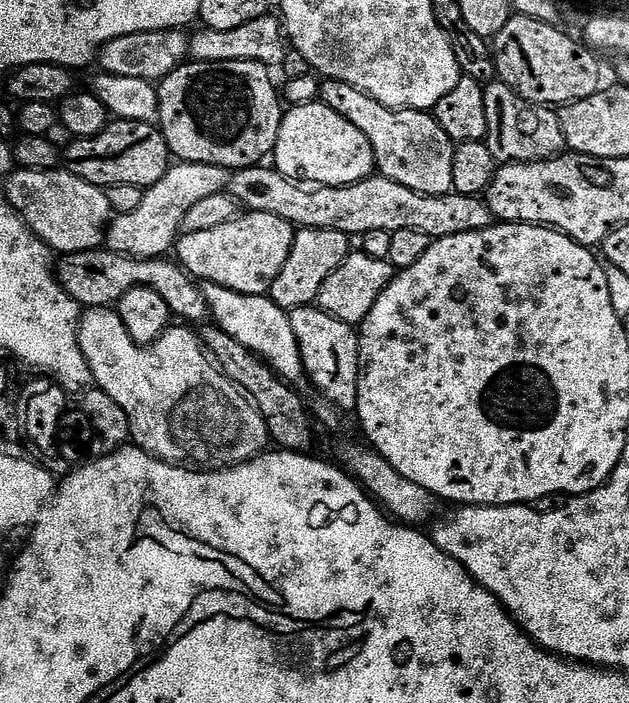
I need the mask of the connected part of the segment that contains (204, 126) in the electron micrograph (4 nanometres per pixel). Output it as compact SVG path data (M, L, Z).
M185 62L164 80L159 81L160 118L158 127L166 138L168 151L186 164L209 164L229 170L255 168L273 155L278 142L282 96L272 85L267 67L258 62Z

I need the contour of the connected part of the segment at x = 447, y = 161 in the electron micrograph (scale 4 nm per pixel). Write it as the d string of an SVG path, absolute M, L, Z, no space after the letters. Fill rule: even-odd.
M325 79L321 83L319 99L323 104L340 114L342 118L352 122L358 130L362 130L362 134L366 134L366 138L376 155L376 167L379 175L425 197L443 198L452 192L454 154L457 145L448 137L446 130L442 130L435 115L428 112L405 112L395 108L387 108L374 98L370 98L365 92L360 92L357 88L337 80Z

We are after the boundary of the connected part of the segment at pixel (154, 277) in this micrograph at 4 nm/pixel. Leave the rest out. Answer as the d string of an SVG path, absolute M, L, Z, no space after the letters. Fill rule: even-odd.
M97 250L94 252L69 252L63 257L64 260L58 264L58 279L62 287L69 292L77 304L85 309L90 308L106 308L109 306L119 305L122 294L126 294L135 288L152 288L158 294L162 294L162 298L166 302L166 306L172 312L173 317L179 318L181 321L192 322L188 320L200 320L203 316L209 315L208 303L204 301L204 293L201 285L197 283L193 277L189 276L179 263L173 262L168 258L157 258L154 260L138 260L131 256L121 256L119 252L111 250Z

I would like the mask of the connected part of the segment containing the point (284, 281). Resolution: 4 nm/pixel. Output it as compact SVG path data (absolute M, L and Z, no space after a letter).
M302 228L296 232L296 237L290 250L290 258L286 258L286 266L274 278L272 301L285 310L307 308L316 304L318 294L322 290L322 282L342 266L350 251L350 237L338 230L318 230L317 228Z

